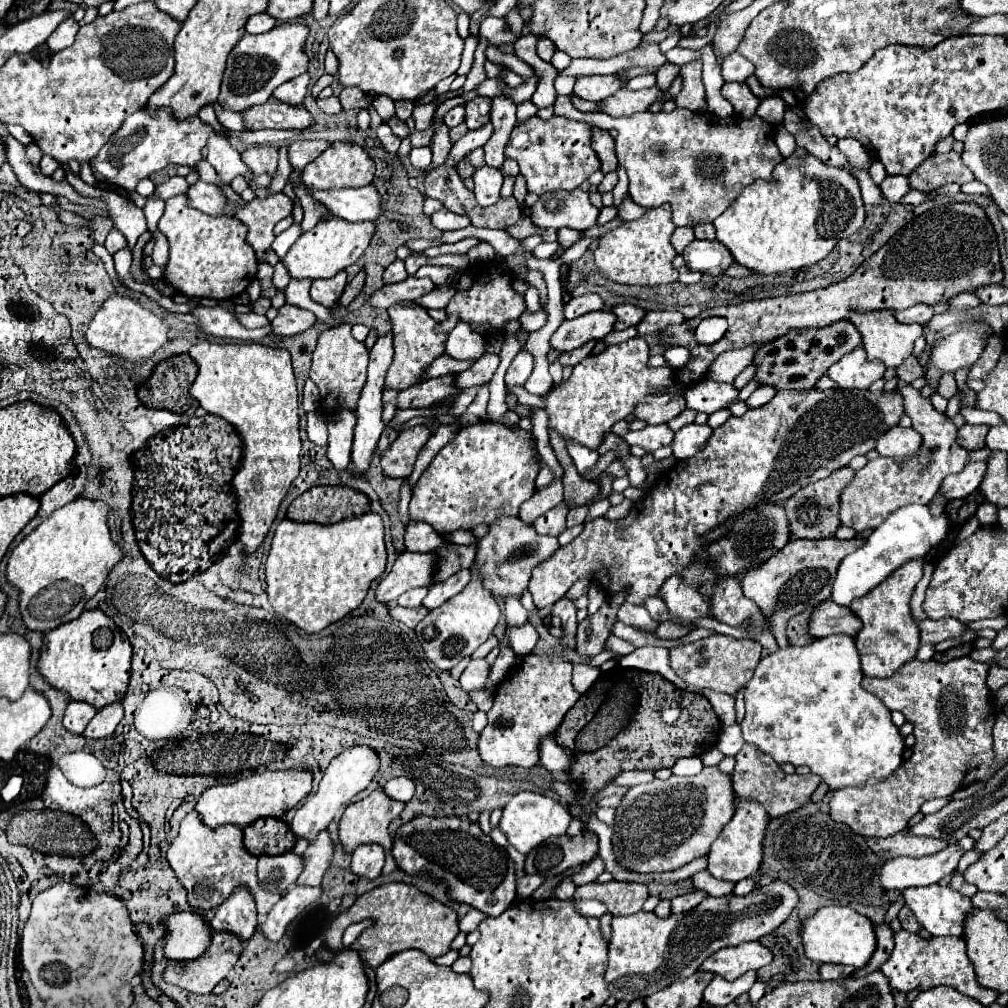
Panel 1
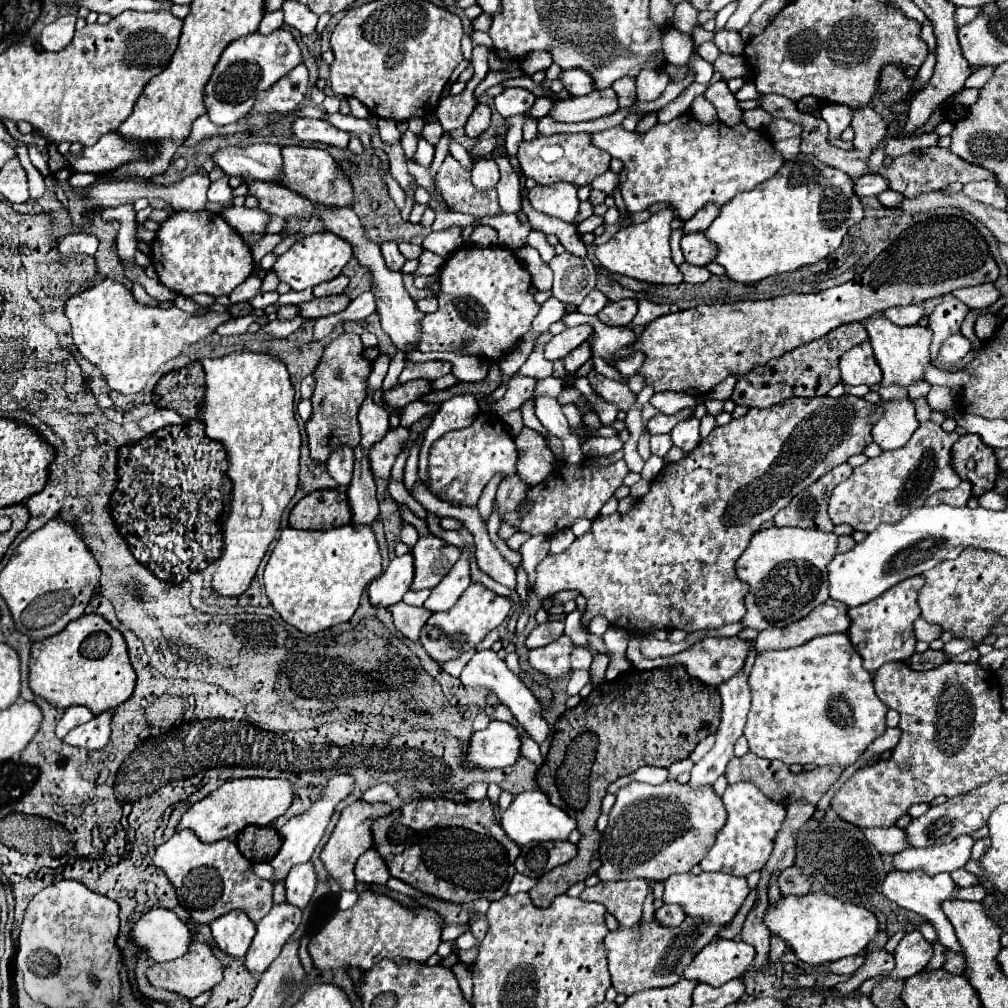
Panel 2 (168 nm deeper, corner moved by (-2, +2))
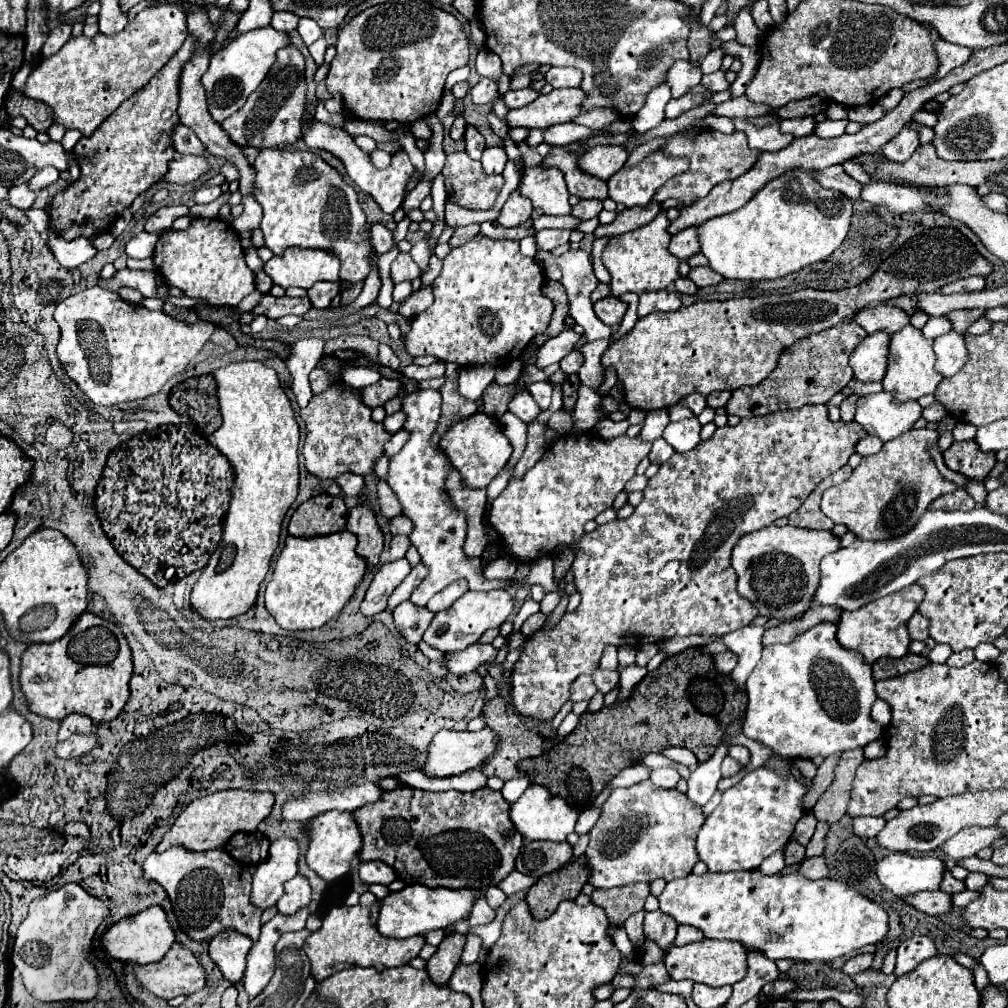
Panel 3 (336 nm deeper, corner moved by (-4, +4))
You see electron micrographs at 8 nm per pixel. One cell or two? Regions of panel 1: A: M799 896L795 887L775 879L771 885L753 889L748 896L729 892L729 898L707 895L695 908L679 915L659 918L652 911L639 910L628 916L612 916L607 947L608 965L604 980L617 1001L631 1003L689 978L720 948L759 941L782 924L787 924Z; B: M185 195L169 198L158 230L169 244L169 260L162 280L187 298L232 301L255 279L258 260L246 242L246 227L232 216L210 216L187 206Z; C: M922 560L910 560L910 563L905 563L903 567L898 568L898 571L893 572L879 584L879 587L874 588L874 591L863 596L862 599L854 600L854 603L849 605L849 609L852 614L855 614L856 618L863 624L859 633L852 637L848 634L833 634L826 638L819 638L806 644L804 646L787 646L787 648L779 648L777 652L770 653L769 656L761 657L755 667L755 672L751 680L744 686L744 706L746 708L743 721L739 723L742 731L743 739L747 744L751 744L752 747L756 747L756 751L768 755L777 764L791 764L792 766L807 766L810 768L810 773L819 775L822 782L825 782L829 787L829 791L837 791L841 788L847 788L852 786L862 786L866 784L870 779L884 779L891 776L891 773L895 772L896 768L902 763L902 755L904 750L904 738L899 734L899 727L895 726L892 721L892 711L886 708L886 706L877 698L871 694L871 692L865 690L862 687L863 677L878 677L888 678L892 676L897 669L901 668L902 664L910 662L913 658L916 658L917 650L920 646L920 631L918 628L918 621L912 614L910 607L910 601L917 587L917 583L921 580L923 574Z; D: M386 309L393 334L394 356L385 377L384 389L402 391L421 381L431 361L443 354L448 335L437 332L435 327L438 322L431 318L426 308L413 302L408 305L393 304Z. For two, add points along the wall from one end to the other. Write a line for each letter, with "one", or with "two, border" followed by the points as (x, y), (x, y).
A: one
B: one
C: two, border (854, 637), (861, 671), (864, 676)
D: one

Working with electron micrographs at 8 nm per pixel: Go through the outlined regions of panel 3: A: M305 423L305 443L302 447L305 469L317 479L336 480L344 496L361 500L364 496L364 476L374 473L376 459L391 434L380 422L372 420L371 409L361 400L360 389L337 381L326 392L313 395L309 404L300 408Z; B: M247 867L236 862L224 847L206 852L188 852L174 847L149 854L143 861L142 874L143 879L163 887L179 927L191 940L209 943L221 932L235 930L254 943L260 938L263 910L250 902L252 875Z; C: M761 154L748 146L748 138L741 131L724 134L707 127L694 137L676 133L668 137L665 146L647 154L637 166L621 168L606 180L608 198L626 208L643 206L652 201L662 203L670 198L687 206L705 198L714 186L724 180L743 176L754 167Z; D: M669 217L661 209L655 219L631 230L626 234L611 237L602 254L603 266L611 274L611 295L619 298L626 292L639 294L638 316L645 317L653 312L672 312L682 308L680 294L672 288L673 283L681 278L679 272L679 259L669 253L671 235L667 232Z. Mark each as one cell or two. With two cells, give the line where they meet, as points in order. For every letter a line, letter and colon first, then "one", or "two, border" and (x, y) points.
A: two, border (363, 476), (357, 473), (345, 472), (334, 479)
B: one
C: two, border (659, 150), (684, 156), (689, 163), (684, 171), (672, 176), (654, 194), (653, 200)
D: two, border (671, 288), (645, 291), (639, 295)

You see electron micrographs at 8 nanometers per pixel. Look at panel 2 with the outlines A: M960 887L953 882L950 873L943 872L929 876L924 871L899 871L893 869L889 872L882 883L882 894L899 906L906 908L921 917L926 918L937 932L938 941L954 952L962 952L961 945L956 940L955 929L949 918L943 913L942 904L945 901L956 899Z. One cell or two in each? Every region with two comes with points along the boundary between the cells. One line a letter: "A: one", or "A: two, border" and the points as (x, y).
A: one

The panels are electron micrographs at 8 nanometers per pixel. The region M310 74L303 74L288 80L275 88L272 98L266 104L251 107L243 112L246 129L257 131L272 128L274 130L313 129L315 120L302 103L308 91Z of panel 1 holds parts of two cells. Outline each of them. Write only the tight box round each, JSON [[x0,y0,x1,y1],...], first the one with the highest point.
[[272,72,310,106],[242,97,316,131]]

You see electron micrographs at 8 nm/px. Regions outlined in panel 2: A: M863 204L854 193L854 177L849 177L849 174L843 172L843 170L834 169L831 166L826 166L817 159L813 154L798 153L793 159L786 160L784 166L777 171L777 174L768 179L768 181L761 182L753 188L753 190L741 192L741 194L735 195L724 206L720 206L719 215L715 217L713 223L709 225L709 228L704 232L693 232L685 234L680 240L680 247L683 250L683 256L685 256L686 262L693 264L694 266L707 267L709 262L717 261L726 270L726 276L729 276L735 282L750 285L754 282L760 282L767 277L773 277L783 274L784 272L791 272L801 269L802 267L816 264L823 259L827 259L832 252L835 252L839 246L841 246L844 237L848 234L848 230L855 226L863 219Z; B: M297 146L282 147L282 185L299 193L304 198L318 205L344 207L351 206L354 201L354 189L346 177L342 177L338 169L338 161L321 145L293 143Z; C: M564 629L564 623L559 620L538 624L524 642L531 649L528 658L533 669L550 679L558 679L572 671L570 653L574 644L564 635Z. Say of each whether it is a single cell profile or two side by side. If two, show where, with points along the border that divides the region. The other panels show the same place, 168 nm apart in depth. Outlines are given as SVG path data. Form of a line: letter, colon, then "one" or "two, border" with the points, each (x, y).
A: two, border (703, 234), (716, 246), (716, 260)
B: one
C: two, border (564, 635), (545, 645), (531, 649)

